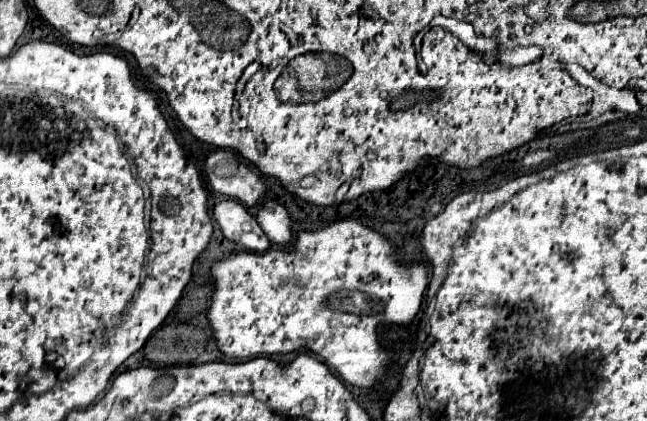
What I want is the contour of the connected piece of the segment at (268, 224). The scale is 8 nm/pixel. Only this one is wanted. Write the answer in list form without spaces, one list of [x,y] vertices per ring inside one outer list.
[[[271,199],[263,201],[257,211],[257,223],[273,243],[287,245],[291,241],[291,221],[283,205]]]

